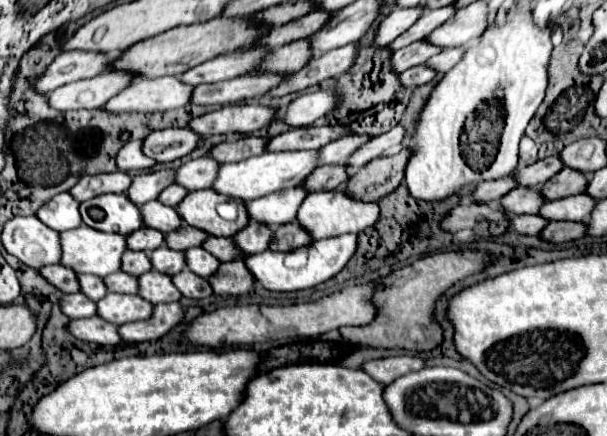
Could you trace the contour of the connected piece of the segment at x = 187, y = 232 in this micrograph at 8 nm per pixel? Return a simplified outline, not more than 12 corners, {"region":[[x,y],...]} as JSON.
{"region":[[182,225],[166,235],[166,247],[186,251],[202,245],[208,233]]}

